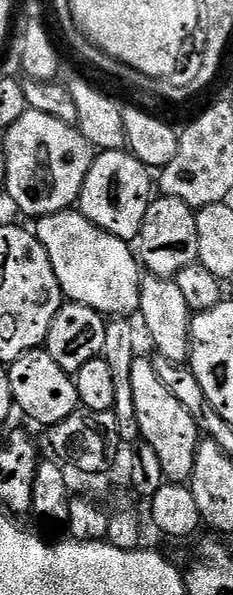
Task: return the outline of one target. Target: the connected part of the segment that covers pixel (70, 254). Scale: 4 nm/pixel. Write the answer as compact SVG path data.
M75 209L39 219L34 233L42 248L46 248L46 256L50 256L61 295L67 301L94 308L105 316L132 316L137 313L142 266L129 243L98 228L85 214Z

